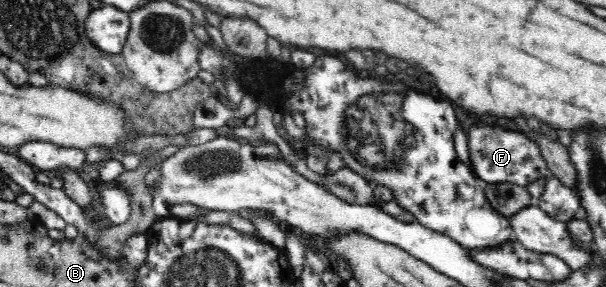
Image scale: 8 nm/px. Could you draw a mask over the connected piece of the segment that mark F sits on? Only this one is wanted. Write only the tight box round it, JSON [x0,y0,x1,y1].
[467,122,550,187]

